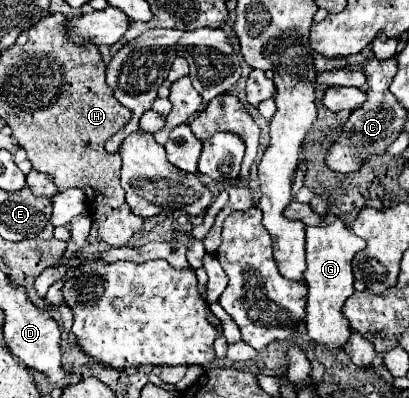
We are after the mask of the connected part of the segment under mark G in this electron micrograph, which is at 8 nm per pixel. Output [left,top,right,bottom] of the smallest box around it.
[304,218,364,350]

